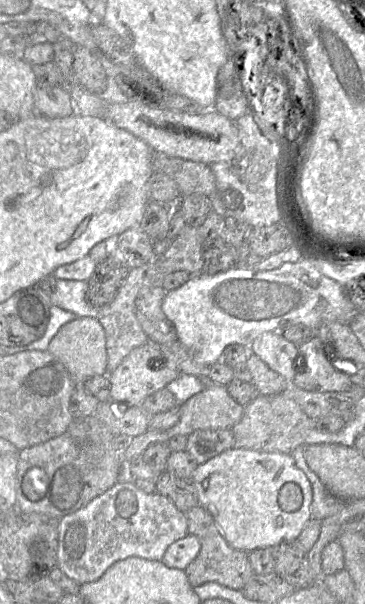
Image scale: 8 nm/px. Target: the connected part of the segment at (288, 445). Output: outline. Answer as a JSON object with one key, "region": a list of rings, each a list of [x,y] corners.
{"region":[[[288,389],[277,395],[258,394],[245,406],[242,419],[232,428],[234,448],[291,454],[297,447],[304,447],[306,435],[315,428],[315,422],[290,397]]]}

